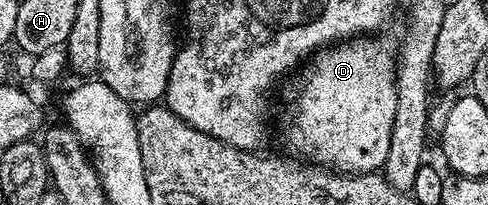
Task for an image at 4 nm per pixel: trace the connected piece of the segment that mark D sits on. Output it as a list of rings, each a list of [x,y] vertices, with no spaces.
[[[354,37],[338,41],[308,60],[307,66],[300,72],[301,88],[293,103],[293,116],[285,127],[285,139],[293,146],[297,154],[294,156],[310,164],[351,175],[377,173],[384,168],[387,149],[391,145],[391,125],[395,121],[397,57],[377,39]]]

